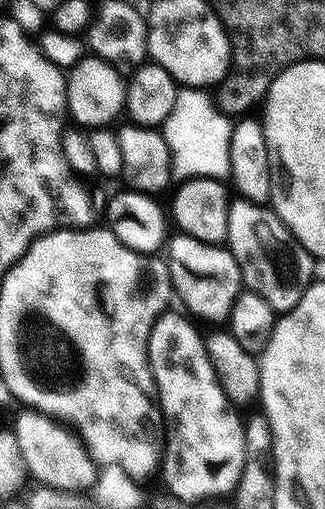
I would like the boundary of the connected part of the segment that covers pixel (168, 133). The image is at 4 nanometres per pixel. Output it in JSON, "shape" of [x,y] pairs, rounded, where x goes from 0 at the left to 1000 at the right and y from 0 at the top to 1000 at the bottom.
{"shape":[[[572,173],[551,179],[542,208],[517,224],[492,257],[517,279],[523,334],[538,356],[591,354],[603,346],[695,350],[708,344],[708,255],[711,230],[671,214],[631,179]]]}

